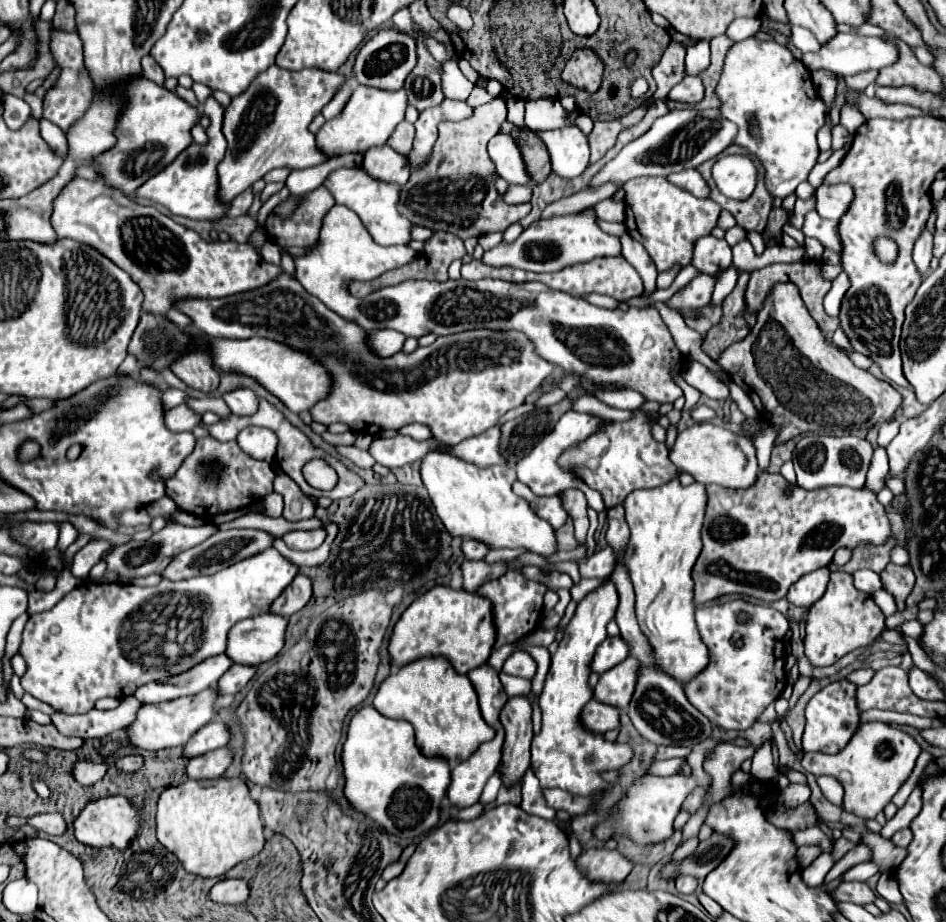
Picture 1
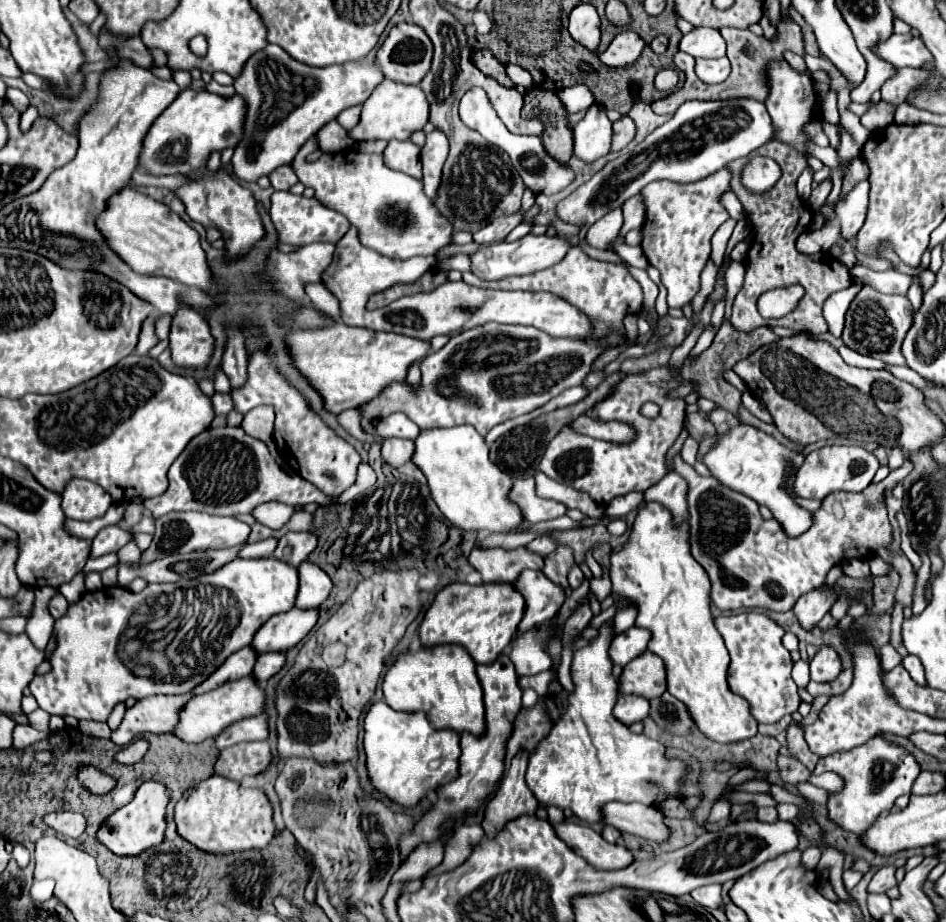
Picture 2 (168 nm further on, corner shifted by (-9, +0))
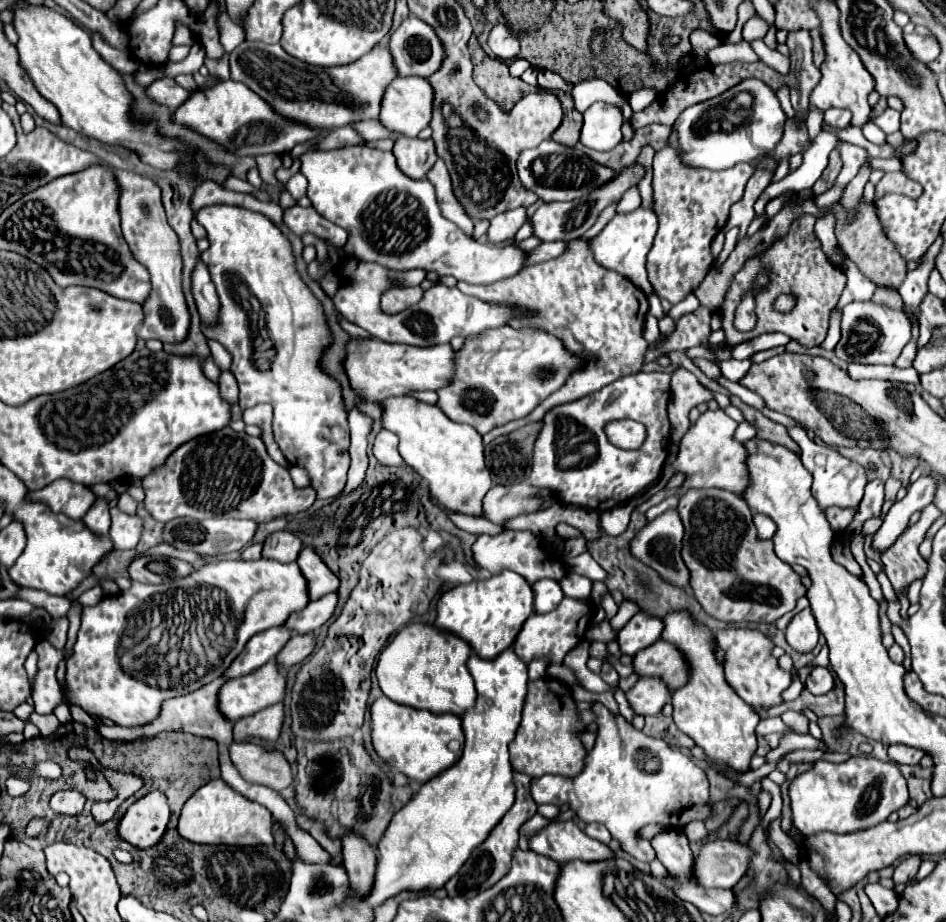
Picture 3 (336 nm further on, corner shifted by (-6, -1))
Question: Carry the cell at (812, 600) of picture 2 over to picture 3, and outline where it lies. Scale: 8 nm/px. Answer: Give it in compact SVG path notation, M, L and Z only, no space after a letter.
M810 608L798 612L786 628L786 640L798 652L810 652L818 644L818 638L820 630Z

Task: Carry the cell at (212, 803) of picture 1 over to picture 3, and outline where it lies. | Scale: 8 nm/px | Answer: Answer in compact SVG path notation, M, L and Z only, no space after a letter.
M222 778L208 782L188 798L178 820L178 832L182 838L198 844L274 844L272 814L258 802L252 802L246 796L232 790Z

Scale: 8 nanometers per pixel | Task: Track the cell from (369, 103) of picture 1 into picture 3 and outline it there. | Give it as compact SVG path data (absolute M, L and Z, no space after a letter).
M410 76L394 78L380 104L380 124L398 136L416 138L430 124L432 88L428 80Z

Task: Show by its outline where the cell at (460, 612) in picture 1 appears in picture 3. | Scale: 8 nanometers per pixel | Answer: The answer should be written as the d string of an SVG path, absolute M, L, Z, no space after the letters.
M502 572L488 580L474 580L444 592L438 600L436 612L436 628L460 636L472 646L474 654L492 660L512 646L524 620L532 614L532 588L518 574Z

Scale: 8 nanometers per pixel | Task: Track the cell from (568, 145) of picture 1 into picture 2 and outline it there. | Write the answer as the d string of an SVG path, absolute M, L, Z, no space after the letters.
M595 103L575 125L575 155L591 163L611 151L611 137L613 123L607 117L607 109Z

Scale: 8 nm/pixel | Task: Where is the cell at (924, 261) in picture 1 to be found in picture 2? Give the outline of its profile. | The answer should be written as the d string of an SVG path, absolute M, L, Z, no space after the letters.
M915 275L915 281L913 281L913 285L911 285L911 289L909 289L909 301L911 301L911 305L913 305L913 313L921 307L921 287L919 287L919 277Z

